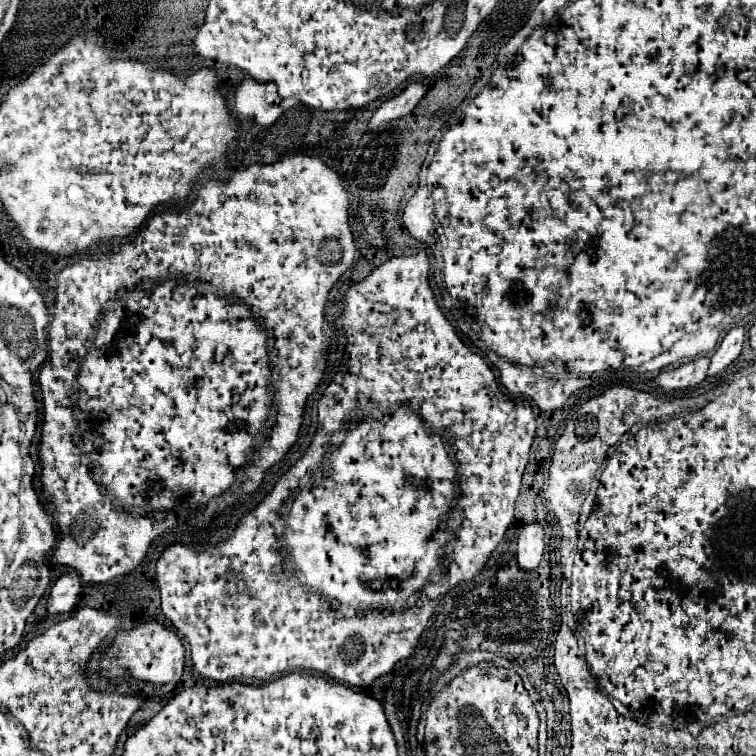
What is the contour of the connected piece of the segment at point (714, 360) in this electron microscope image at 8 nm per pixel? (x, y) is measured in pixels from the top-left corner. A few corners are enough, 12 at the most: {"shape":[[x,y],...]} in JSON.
{"shape":[[735,326],[711,356],[711,376],[741,354],[745,328]]}

